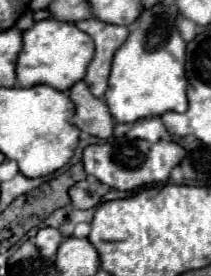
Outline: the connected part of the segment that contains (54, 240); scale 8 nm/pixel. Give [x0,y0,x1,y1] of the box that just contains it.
[35,228,63,258]

